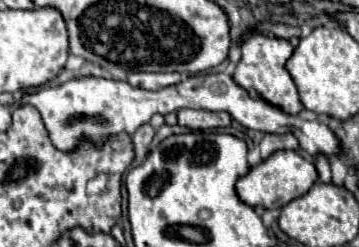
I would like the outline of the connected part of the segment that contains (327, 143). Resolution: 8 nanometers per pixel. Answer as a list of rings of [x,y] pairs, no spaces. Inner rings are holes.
[[[198,74],[190,76],[180,84],[162,88],[162,90],[144,90],[130,86],[122,80],[104,80],[94,76],[78,76],[72,80],[66,80],[58,86],[46,86],[32,94],[24,94],[16,106],[30,104],[34,106],[42,120],[44,128],[52,140],[52,144],[62,152],[74,152],[82,142],[92,142],[96,148],[102,148],[112,136],[124,132],[132,136],[142,124],[148,124],[154,114],[170,114],[178,112],[182,108],[200,108],[200,110],[224,110],[232,114],[234,120],[238,120],[242,126],[268,132],[268,134],[284,134],[292,132],[300,148],[316,156],[318,152],[326,156],[340,154],[338,138],[332,134],[332,130],[326,124],[320,122],[306,122],[298,116],[290,116],[282,112],[280,108],[268,104],[262,98],[250,98],[244,88],[240,88],[232,76],[228,74]]]

